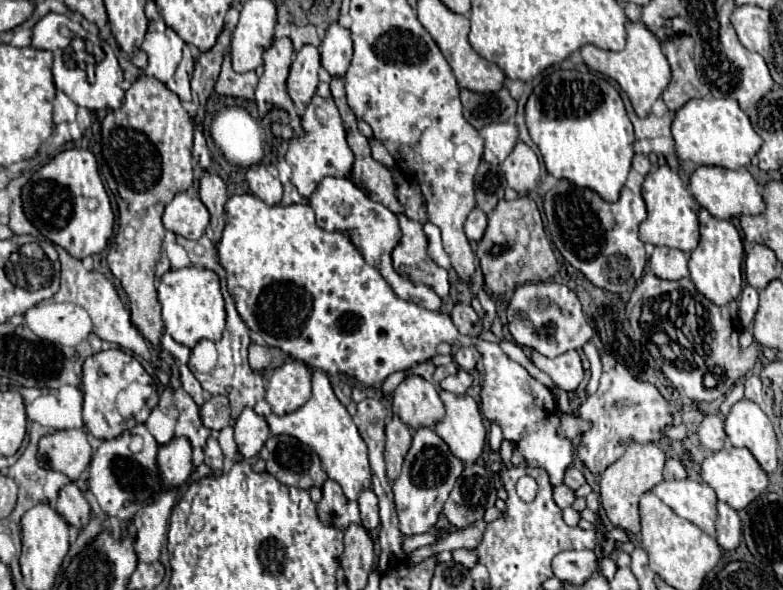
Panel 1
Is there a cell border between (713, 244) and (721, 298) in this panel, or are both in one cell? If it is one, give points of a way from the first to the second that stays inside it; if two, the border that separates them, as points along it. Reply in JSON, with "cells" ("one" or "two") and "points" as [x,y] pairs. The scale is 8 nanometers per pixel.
{"cells":"one","points":[[710,257],[723,296]]}

